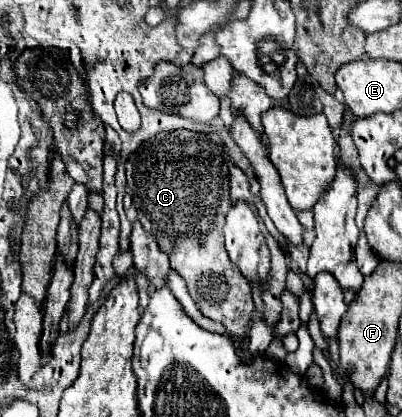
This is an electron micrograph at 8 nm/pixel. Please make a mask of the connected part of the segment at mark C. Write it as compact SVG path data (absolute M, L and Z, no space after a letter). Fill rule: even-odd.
M161 132L159 136L147 140L139 152L133 152L127 160L127 190L133 196L133 206L139 212L139 222L145 232L149 232L159 248L169 256L171 268L187 282L189 294L199 306L201 314L223 324L227 336L243 340L247 336L247 326L251 324L255 302L251 286L243 284L243 276L231 268L227 260L227 250L223 244L223 226L229 212L229 150L219 138L219 134L201 134L201 132Z

